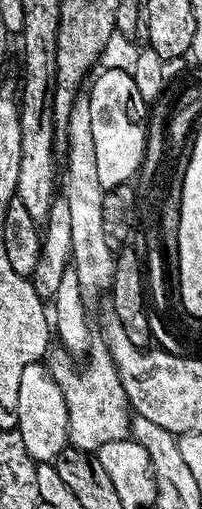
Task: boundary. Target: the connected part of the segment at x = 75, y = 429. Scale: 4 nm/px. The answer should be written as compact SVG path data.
M94 345L88 351L88 358L89 363L80 370L73 363L76 361L64 349L57 348L48 355L47 365L67 400L69 446L74 450L96 452L99 447L111 440L130 437L131 407L127 400L127 392L123 392L119 372L104 345Z

